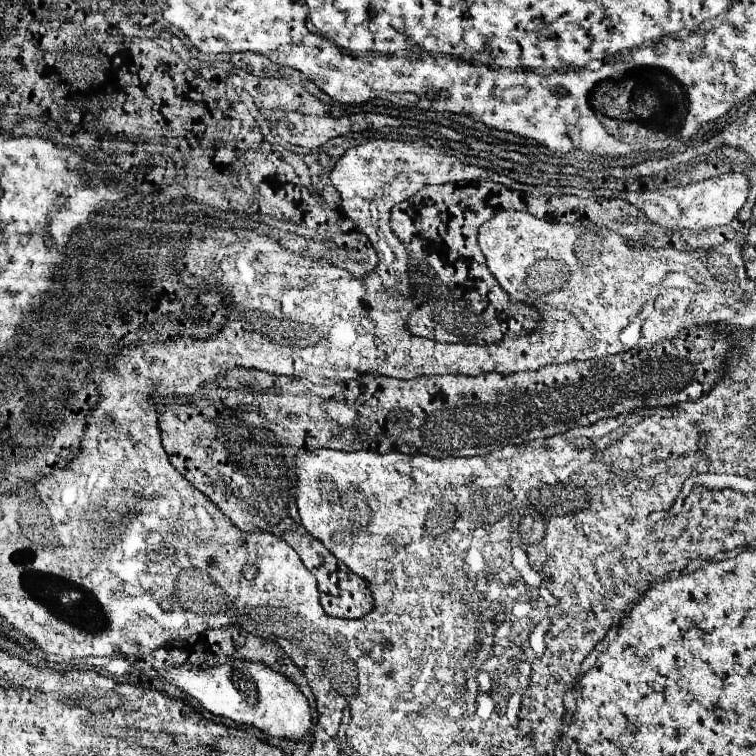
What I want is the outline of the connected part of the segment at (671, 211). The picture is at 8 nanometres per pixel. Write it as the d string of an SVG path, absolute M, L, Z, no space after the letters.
M728 171L724 175L704 179L690 185L676 185L668 189L640 189L640 191L626 191L624 199L634 203L638 209L644 211L648 219L654 223L668 227L668 229L688 229L688 231L704 231L718 225L728 225L742 205L746 203L750 191L750 179L746 171Z

